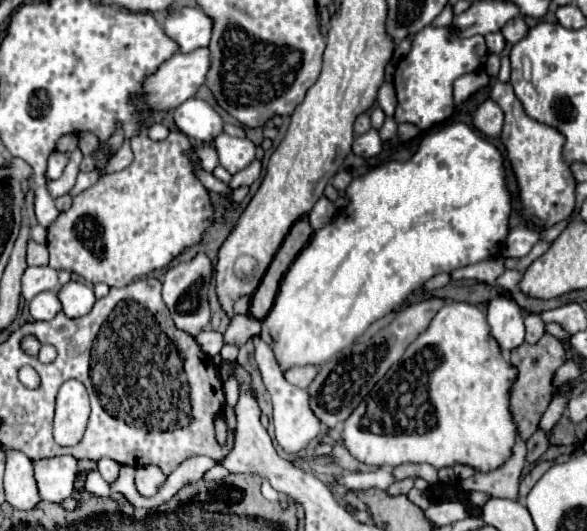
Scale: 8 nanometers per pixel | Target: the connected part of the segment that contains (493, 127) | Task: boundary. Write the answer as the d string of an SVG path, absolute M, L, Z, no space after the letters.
M494 100L482 102L472 120L472 124L486 136L498 136L502 130L502 122L504 122L504 112Z

